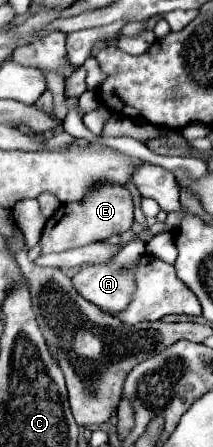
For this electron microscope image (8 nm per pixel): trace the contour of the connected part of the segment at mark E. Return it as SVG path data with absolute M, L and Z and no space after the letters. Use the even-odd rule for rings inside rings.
M103 184L95 188L87 200L61 206L49 220L41 236L41 252L63 252L69 248L87 246L91 242L107 240L113 234L123 234L133 226L133 202L125 186Z

